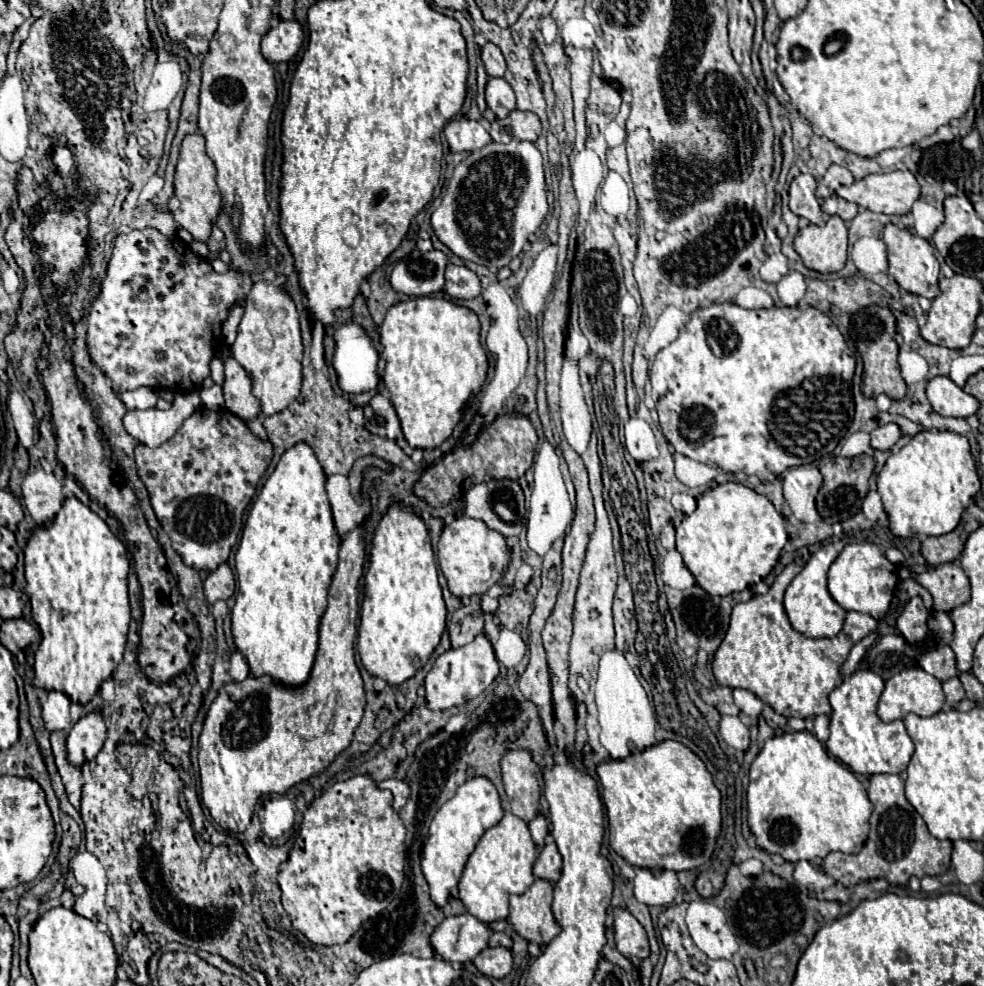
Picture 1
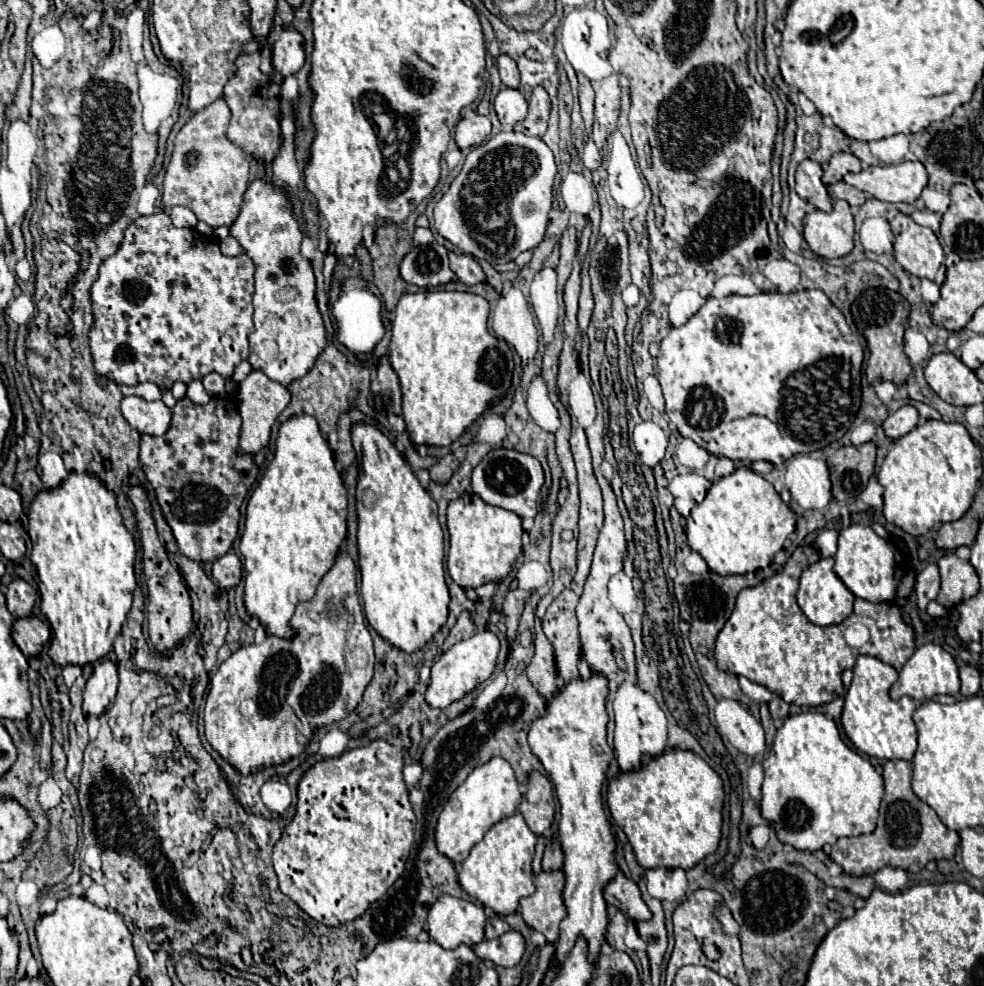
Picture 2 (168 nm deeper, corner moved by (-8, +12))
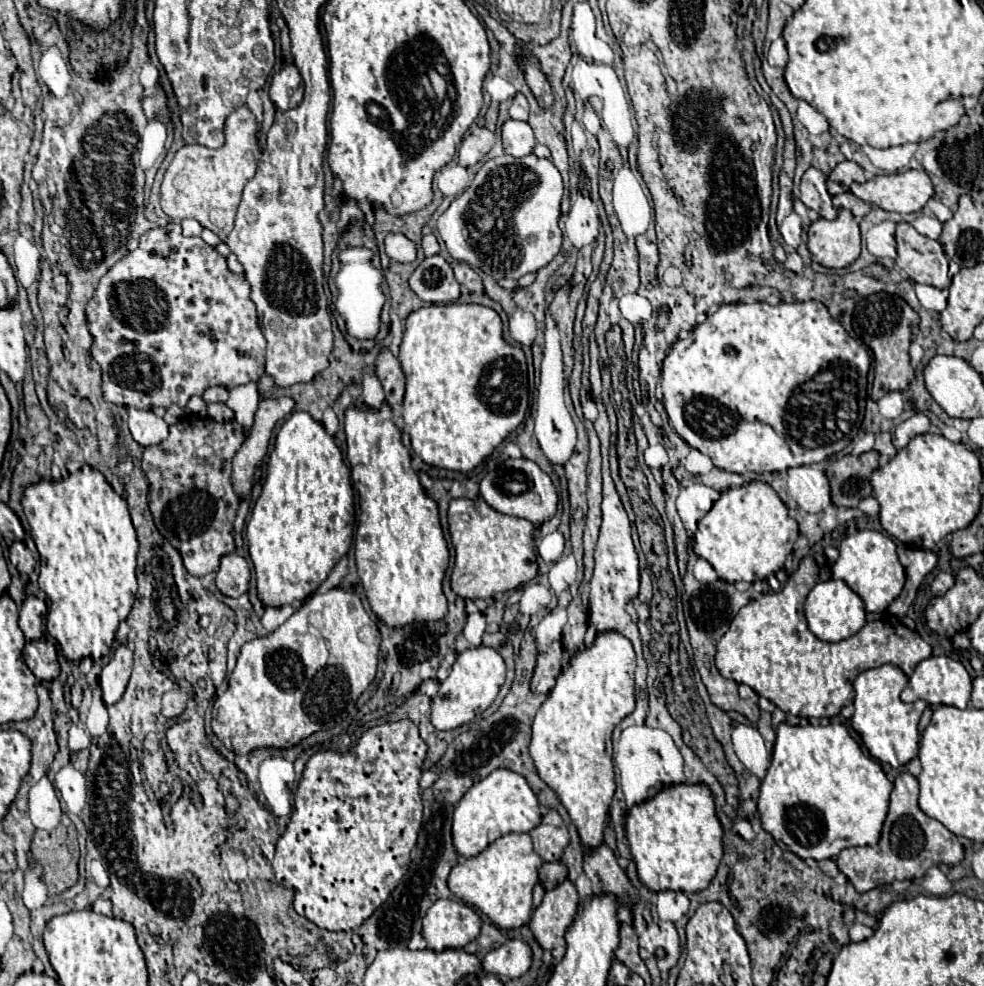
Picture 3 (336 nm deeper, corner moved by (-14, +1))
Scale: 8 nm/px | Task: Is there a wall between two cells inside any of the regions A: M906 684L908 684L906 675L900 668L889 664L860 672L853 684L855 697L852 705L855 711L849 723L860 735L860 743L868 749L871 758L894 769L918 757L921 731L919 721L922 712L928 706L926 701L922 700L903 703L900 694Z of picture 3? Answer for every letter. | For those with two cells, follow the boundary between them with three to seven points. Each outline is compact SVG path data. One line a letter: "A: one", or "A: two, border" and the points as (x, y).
A: one

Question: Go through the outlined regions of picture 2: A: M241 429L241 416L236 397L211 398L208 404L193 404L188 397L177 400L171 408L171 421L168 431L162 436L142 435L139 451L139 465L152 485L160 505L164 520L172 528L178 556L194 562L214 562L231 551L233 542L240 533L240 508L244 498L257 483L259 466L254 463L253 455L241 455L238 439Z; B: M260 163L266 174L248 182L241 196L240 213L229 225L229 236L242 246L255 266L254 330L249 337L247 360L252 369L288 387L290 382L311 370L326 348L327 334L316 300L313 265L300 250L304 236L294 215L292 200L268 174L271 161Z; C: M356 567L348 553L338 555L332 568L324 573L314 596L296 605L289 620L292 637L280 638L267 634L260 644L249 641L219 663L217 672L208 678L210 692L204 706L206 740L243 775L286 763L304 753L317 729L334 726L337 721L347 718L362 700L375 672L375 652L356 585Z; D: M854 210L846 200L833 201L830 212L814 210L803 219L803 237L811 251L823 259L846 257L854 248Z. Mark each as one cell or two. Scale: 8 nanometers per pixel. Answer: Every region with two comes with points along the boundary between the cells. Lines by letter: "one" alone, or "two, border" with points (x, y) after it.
A: one
B: one
C: one
D: one

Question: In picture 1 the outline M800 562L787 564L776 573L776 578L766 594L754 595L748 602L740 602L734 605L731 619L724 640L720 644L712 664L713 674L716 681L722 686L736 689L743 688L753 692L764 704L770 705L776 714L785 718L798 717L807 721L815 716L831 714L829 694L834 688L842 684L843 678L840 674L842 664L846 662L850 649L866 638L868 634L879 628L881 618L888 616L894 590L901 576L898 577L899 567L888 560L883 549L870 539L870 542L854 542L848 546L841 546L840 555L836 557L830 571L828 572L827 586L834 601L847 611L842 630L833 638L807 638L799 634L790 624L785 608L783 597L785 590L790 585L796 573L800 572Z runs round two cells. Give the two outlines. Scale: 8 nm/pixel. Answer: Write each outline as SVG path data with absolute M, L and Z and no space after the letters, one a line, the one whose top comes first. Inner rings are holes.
M870 539L870 542L854 542L841 546L840 555L836 557L828 572L827 586L834 601L846 611L869 614L879 623L886 614L888 616L894 590L901 576L899 567L888 560L883 549Z
M792 562L792 564L787 564L786 567L778 570L774 583L769 586L770 589L766 594L754 595L748 602L740 602L734 605L724 640L714 653L712 670L716 681L722 686L728 686L732 689L743 688L743 690L753 692L761 702L770 705L776 714L785 716L787 719L798 717L810 721L819 714L832 713L829 694L843 682L840 674L842 664L846 662L850 649L857 642L862 641L868 634L879 628L879 622L869 614L847 611L842 630L833 638L815 639L799 634L792 628L783 606L785 590L796 573L800 572L799 563L794 564Z

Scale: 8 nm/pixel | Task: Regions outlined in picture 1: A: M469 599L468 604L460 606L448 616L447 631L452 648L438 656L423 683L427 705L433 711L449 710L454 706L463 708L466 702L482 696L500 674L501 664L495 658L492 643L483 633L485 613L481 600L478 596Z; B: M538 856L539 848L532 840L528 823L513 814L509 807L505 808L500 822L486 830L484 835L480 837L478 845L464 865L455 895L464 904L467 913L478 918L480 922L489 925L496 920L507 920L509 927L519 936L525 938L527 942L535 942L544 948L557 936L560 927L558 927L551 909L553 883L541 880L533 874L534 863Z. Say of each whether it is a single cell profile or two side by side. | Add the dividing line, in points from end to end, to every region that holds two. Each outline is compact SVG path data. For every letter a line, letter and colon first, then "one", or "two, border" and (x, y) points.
A: two, border (482, 633), (476, 635), (464, 645), (452, 647)
B: two, border (535, 877), (522, 893), (514, 893), (508, 899), (506, 919)

